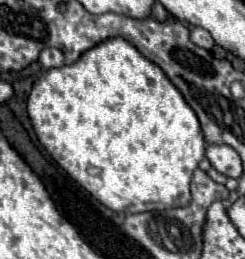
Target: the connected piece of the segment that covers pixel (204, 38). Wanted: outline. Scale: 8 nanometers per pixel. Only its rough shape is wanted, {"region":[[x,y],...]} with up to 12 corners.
{"region":[[192,28],[190,40],[212,50],[214,40],[204,28]]}

